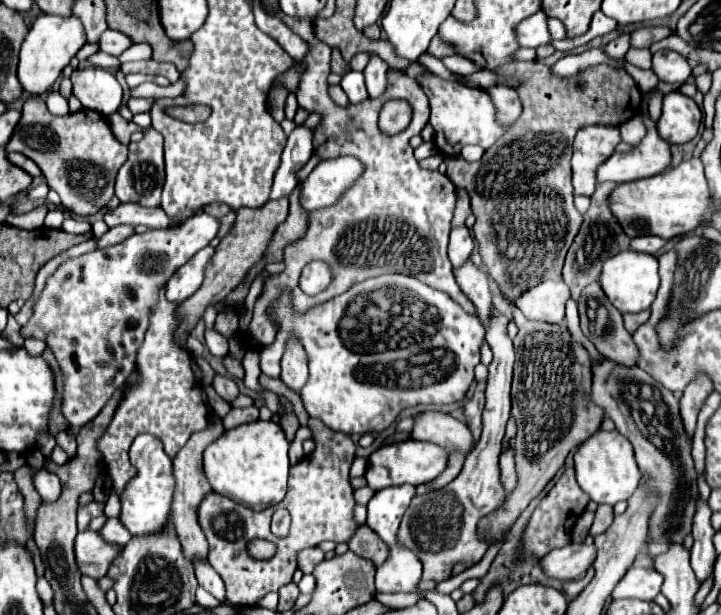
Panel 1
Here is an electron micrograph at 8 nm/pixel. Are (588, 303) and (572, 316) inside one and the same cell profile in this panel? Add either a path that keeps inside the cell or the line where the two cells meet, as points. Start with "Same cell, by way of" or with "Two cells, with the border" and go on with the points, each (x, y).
Two cells, with the border (576, 301), (581, 318), (581, 330), (583, 330), (583, 334), (604, 357)

